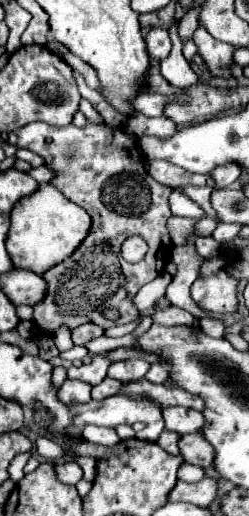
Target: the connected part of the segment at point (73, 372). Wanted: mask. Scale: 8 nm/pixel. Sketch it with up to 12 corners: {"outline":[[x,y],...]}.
{"outline":[[104,354],[92,356],[90,364],[68,370],[70,380],[96,386],[106,378],[112,362]]}

